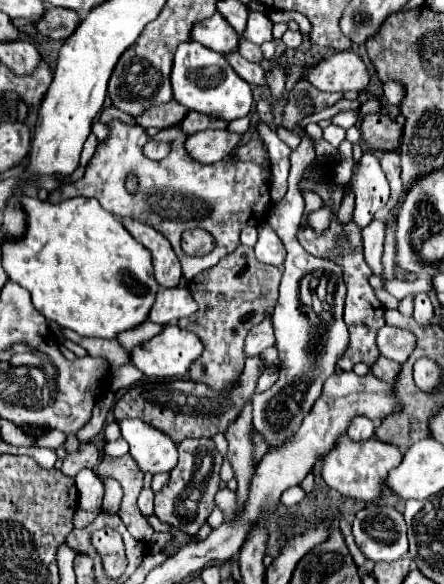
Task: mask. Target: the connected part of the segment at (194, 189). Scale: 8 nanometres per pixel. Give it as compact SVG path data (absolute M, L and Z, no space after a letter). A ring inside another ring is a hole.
M120 120L110 122L110 138L96 150L94 158L86 166L86 174L78 182L64 184L62 190L56 190L50 194L50 202L62 202L66 198L86 196L96 198L102 208L112 212L120 218L134 218L142 224L148 224L156 228L160 234L164 234L180 264L182 274L186 280L192 280L202 270L212 268L218 264L222 256L228 252L234 252L240 244L240 232L244 226L260 224L266 210L256 210L256 204L260 204L262 194L262 206L272 206L270 200L270 170L260 168L256 162L216 162L216 164L202 164L190 158L190 154L184 150L188 134L184 134L178 126L176 128L164 128L162 130L162 142L170 144L170 154L162 162L148 160L142 154L142 146L148 142L148 136L144 128L140 126L126 126ZM128 172L138 174L138 192L136 196L130 196L124 188L124 178ZM190 228L202 228L208 234L214 236L216 246L212 252L208 252L204 258L192 258L182 252L180 240L182 232Z

